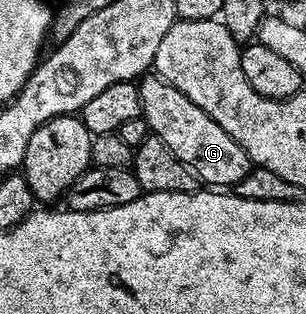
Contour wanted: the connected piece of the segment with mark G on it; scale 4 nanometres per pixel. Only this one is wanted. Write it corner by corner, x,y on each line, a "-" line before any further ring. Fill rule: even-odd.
155,72
143,75
138,85
142,100
140,113
146,120
149,131
158,140
162,140
166,148
170,148
170,152
178,156
178,160
187,164
205,187
235,188
238,180
245,178
254,169
238,140
234,140
234,136
230,136
230,132
222,128
222,124
210,120
210,116
206,116
206,112
202,112
202,108
198,108
198,104
194,104
190,96
182,96
178,88
171,86

